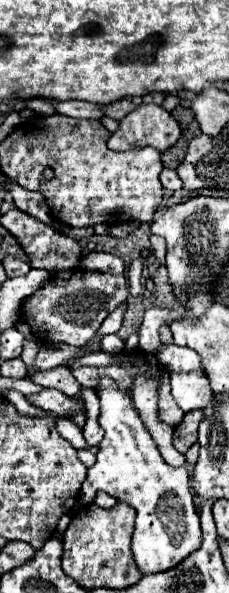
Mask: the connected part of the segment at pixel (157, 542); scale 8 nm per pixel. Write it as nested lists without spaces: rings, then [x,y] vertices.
[[[104,376],[98,382],[100,416],[98,424],[104,430],[96,464],[88,468],[88,476],[80,490],[80,502],[90,504],[96,492],[108,492],[118,502],[126,502],[136,510],[136,530],[132,536],[134,560],[142,574],[164,572],[180,564],[202,542],[200,518],[192,500],[188,468],[172,468],[160,456],[152,434],[148,434],[134,400],[118,384]]]

